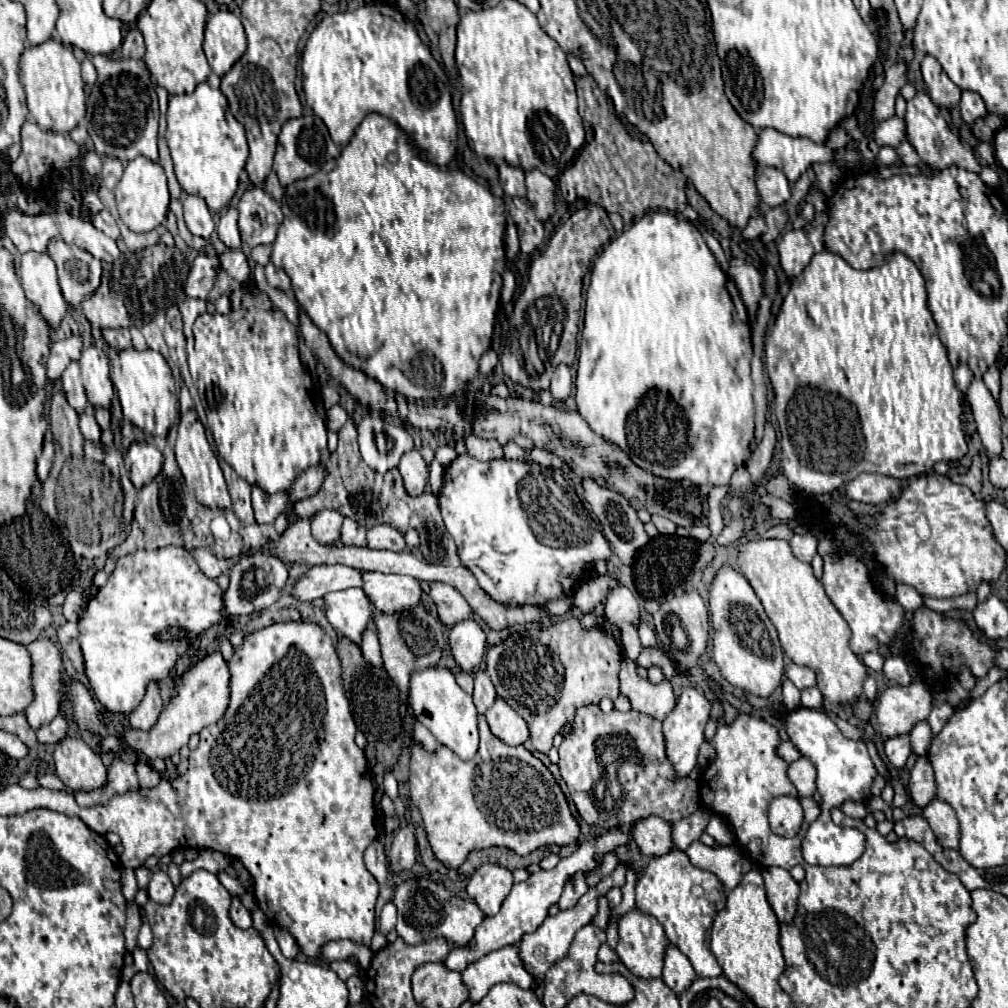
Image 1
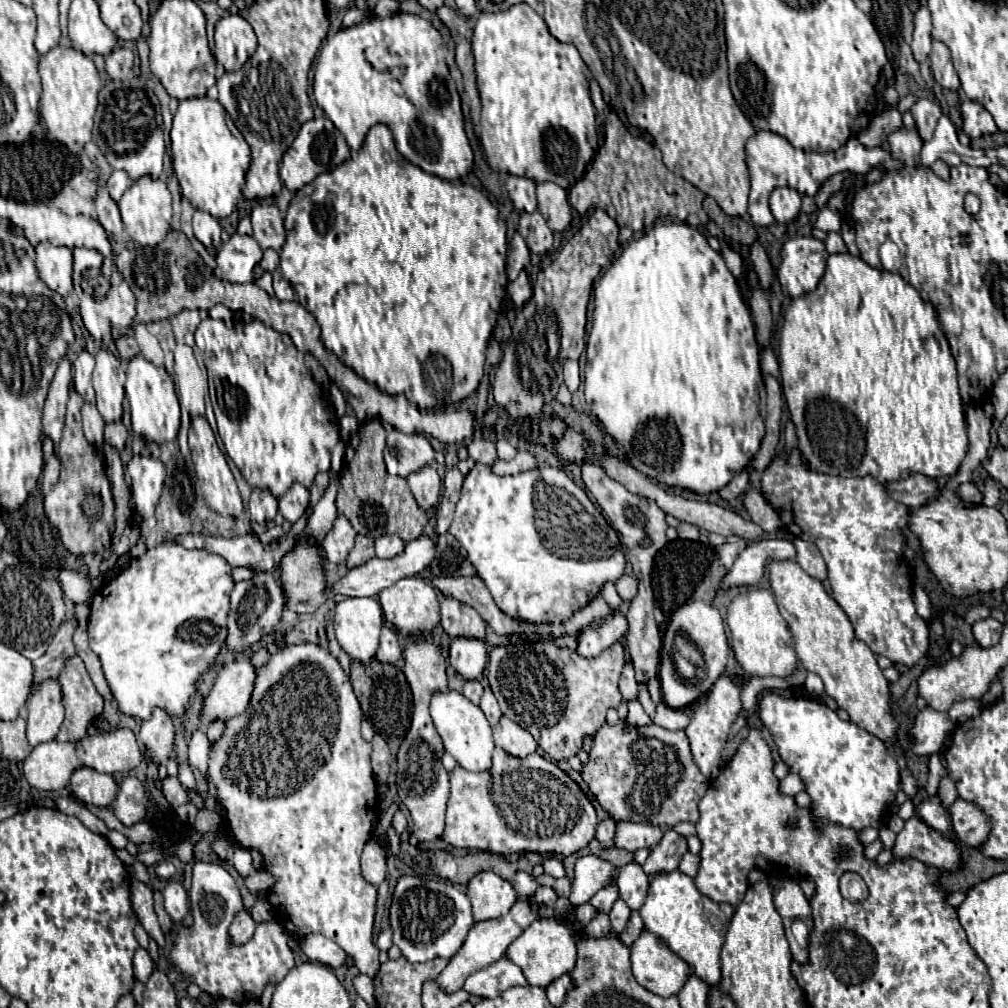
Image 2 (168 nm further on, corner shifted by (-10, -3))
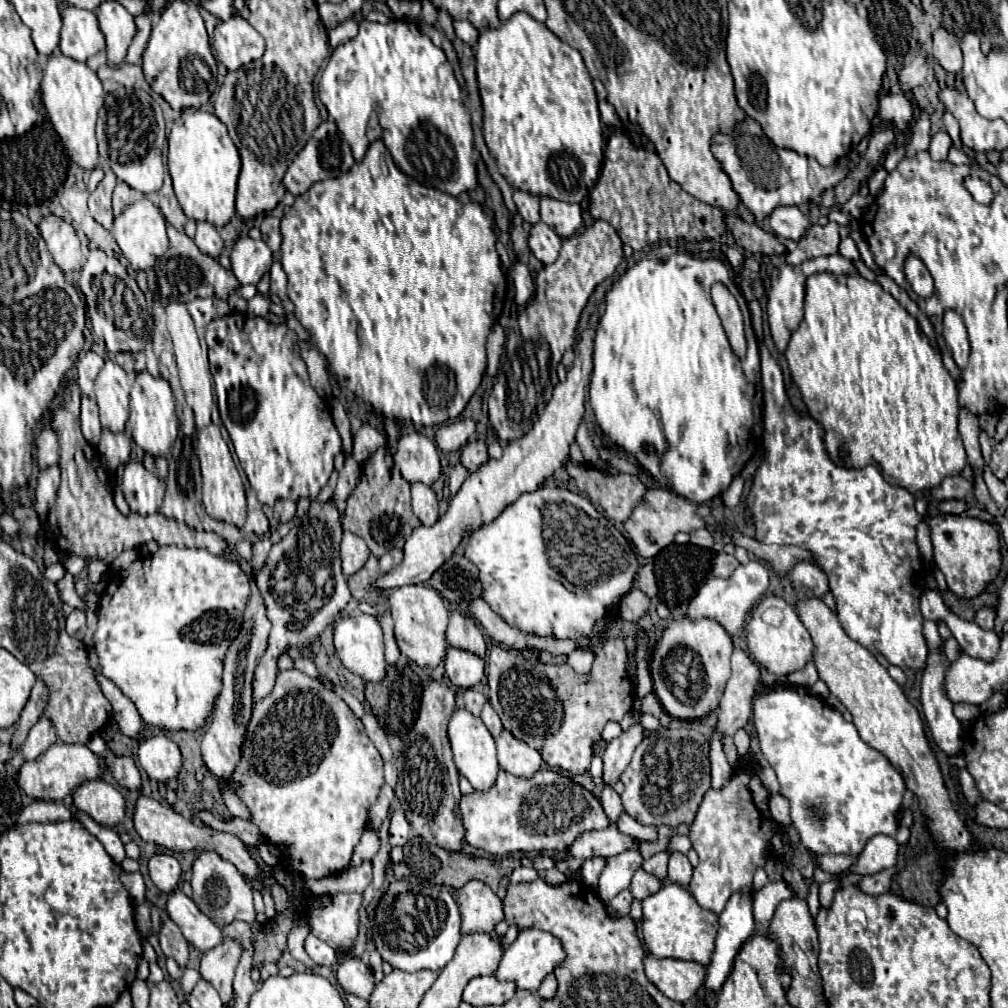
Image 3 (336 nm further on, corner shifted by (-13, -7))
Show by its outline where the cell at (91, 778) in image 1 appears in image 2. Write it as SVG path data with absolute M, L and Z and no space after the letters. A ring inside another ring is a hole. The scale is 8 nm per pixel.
M84 765L72 773L70 789L84 803L92 803L100 807L110 805L118 793L118 785L112 775L98 773L96 769L90 769Z

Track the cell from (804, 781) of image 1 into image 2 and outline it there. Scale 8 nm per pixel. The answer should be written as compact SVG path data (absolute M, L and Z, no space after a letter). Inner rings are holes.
M792 771L782 779L780 783L780 791L784 795L796 795L800 791L804 791L804 783L800 783L800 775L792 775Z

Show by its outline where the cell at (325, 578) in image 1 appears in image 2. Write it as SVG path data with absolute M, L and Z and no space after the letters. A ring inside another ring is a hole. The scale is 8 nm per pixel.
M418 537L414 541L408 541L404 553L400 553L398 557L392 559L374 557L368 563L362 563L360 567L348 569L346 575L332 585L332 591L334 595L348 595L348 597L376 597L382 589L394 585L398 579L422 573L432 559L434 559L434 541L430 537Z

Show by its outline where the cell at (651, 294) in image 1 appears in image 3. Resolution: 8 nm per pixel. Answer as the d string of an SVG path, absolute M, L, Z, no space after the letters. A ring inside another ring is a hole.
M663 245L653 247L645 259L627 269L619 281L613 283L605 297L605 311L595 335L589 403L603 435L635 455L639 465L647 469L659 485L693 503L705 503L729 487L731 479L739 475L747 459L757 451L759 419L755 419L753 407L755 375L759 379L759 349L749 307L733 277L729 277L725 263L717 259L701 261ZM717 281L731 291L743 311L747 337L747 355L743 361L731 351L709 295L711 285Z

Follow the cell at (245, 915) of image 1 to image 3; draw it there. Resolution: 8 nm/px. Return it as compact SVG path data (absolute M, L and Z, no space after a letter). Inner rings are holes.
M225 939L221 945L213 947L201 957L199 973L207 983L211 983L219 991L223 1005L227 1005L233 999L231 983L235 977L235 967L239 963L239 957L241 957L241 947L231 939Z

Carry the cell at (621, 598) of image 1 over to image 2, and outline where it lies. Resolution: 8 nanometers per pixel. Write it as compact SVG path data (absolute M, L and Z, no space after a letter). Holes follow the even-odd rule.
M614 611L606 617L606 621L598 627L584 629L578 637L578 653L584 657L594 657L614 641L620 641L628 631L628 619L622 611Z

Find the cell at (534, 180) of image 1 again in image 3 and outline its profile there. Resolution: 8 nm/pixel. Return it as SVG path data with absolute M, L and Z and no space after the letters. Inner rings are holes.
M541 197L541 221L547 223L561 239L567 239L583 225L581 207L577 203Z

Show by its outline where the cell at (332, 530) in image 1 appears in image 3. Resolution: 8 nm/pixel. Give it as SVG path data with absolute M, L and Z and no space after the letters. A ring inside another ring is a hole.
M345 531L343 541L341 541L341 561L343 561L343 575L351 577L355 571L363 567L367 561L369 547L365 545L363 539L359 539L355 533Z

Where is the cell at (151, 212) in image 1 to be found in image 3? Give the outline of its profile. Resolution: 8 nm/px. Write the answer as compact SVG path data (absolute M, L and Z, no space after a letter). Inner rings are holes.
M149 199L135 201L129 205L119 217L115 217L113 225L113 237L125 255L125 259L131 263L135 271L147 271L155 265L155 261L167 251L167 231L165 231L165 217L159 207L155 207Z

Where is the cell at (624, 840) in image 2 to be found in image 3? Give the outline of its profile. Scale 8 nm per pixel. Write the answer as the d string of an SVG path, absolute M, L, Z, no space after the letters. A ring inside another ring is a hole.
M611 825L611 827L603 829L603 831L585 831L567 849L567 859L557 859L555 867L565 877L571 877L573 873L579 871L579 867L587 859L591 859L595 855L601 855L601 857L609 859L609 857L619 855L621 851L625 851L629 847L637 847L637 845L633 843L633 839L629 835L619 833L615 829L615 825Z

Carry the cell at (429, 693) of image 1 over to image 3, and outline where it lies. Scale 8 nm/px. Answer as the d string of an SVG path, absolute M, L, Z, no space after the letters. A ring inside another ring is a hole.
M457 709L449 721L449 741L453 747L453 759L459 773L473 785L477 791L487 791L497 779L497 751L491 733L485 729L483 721L471 715L467 709Z

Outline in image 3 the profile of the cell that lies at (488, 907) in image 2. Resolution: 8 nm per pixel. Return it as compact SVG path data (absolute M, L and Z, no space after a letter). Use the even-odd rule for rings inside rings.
M469 881L459 891L459 911L461 911L461 933L489 933L503 921L501 899L481 881Z

